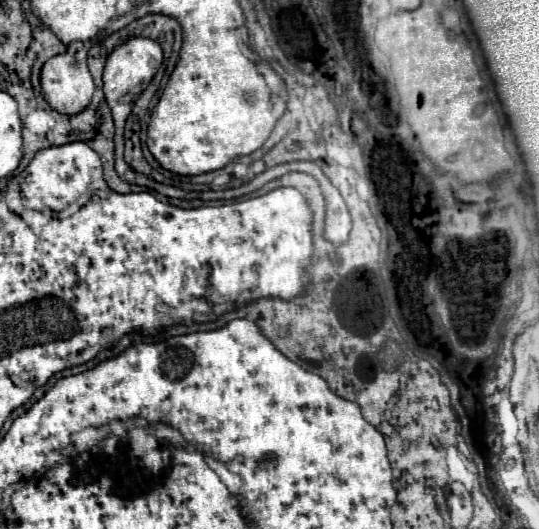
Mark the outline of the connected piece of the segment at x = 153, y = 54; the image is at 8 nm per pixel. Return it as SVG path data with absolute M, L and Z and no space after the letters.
M134 37L134 39L128 39L128 41L124 41L122 45L118 45L118 47L110 53L110 57L108 57L106 65L104 65L104 75L102 75L102 79L104 79L104 95L106 95L106 103L110 105L110 111L112 111L112 117L114 117L114 127L116 127L116 133L114 133L116 173L118 173L122 179L126 179L128 183L146 185L146 187L150 187L150 189L154 189L154 191L158 191L158 193L162 193L162 195L174 197L174 191L180 191L180 189L172 189L172 187L168 187L168 185L156 183L154 179L136 173L134 169L130 169L130 167L126 165L126 161L124 161L124 157L122 157L122 151L124 151L124 137L122 137L122 135L124 135L124 123L126 123L126 117L130 115L134 101L140 97L140 93L142 93L142 91L146 89L146 85L152 81L154 73L160 69L162 59L164 59L164 57L162 57L162 49L160 49L160 45L158 45L156 41L146 39L146 37Z

